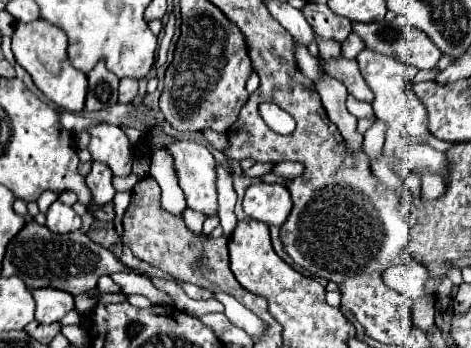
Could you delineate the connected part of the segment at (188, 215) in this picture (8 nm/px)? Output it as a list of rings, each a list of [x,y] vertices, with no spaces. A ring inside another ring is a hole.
[[[187,209],[183,219],[185,219],[185,225],[189,227],[191,233],[201,233],[203,231],[203,221],[205,221],[205,215],[203,213],[197,213],[197,211]]]

